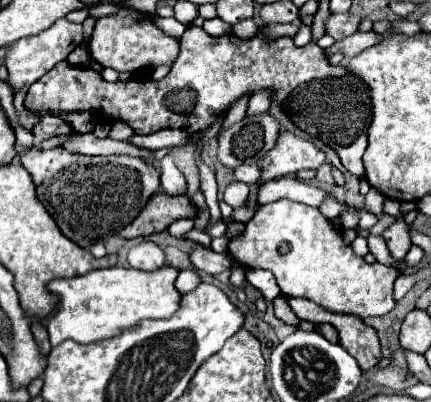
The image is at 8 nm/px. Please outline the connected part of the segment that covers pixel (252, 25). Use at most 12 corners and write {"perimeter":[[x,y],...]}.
{"perimeter":[[252,18],[232,26],[232,32],[240,38],[256,34],[258,26]]}

